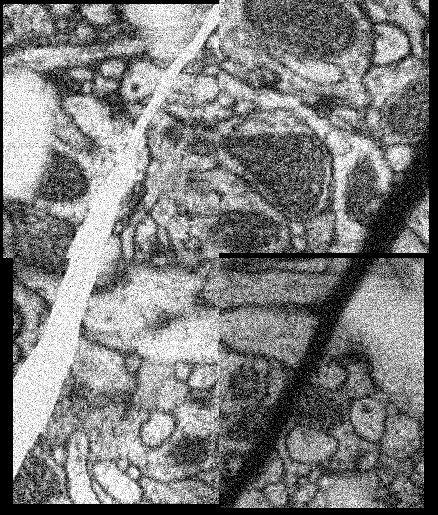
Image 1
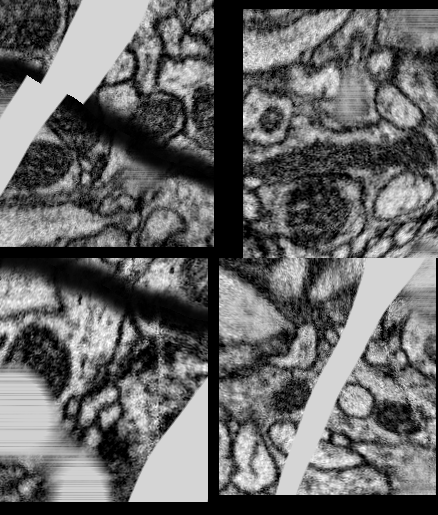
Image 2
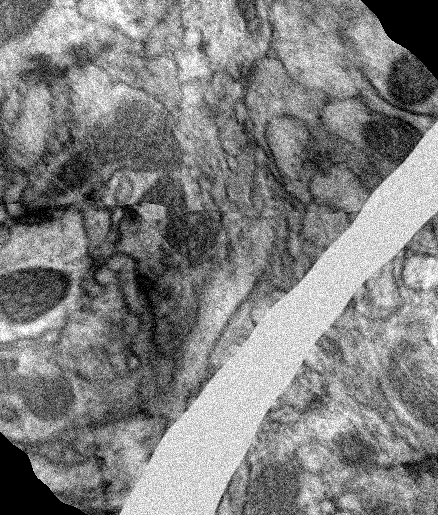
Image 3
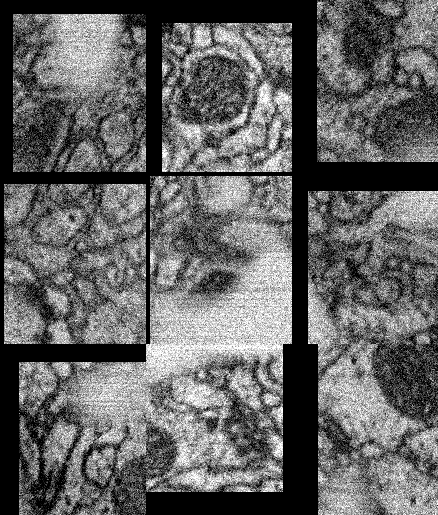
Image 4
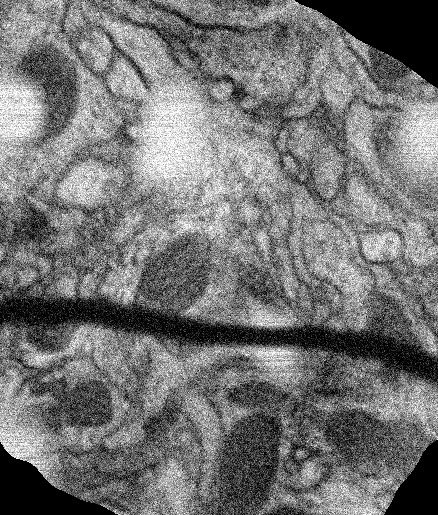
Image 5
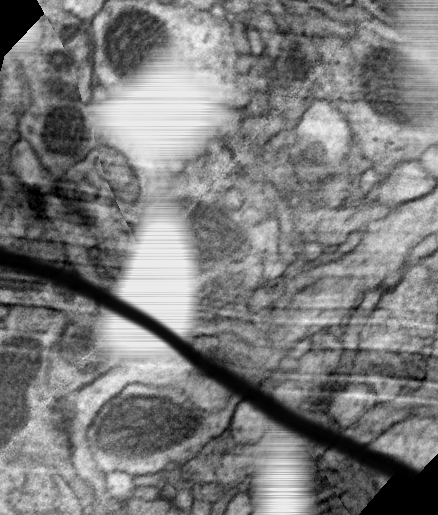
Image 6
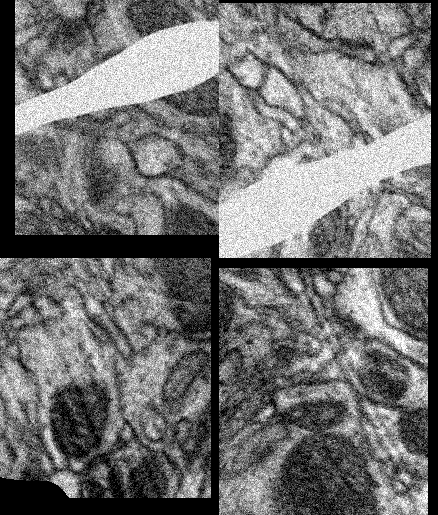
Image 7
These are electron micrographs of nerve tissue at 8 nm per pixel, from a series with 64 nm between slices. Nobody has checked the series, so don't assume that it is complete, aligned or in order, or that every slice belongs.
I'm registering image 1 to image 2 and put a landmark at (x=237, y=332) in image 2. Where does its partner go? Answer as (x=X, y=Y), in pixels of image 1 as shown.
(x=30, y=339)

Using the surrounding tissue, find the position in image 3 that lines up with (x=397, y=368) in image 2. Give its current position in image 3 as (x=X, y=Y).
(x=322, y=393)

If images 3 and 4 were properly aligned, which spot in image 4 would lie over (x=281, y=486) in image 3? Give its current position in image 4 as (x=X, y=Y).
(x=402, y=124)

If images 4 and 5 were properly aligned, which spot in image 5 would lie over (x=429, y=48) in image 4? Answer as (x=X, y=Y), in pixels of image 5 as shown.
(x=318, y=490)

